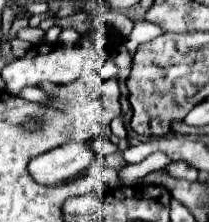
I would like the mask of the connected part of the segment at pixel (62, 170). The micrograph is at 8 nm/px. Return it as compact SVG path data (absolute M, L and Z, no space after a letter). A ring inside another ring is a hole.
M65 143L63 147L55 147L53 151L41 153L29 161L31 177L35 183L51 187L63 183L89 167L95 159L93 149L87 143Z

